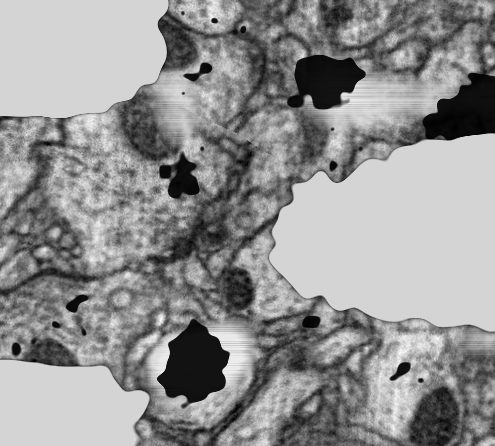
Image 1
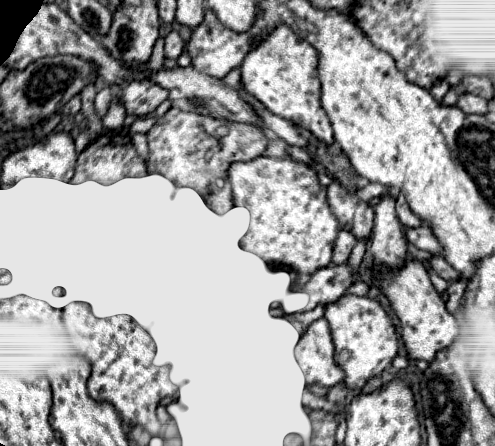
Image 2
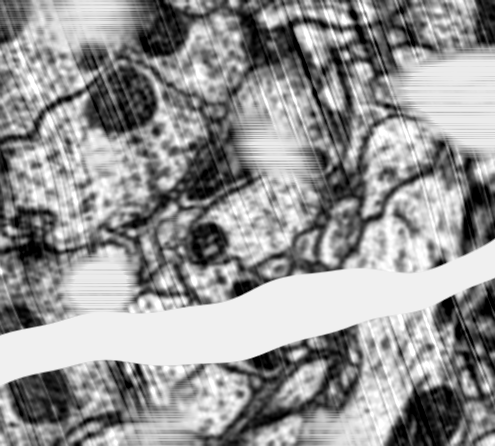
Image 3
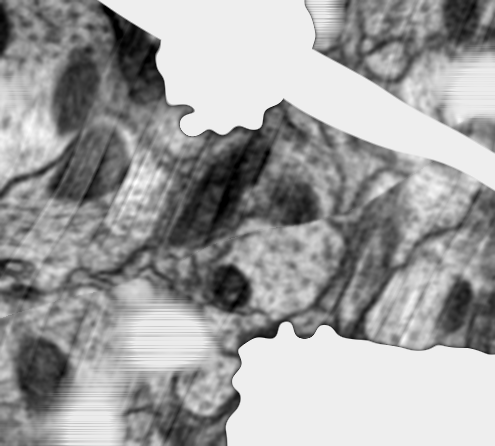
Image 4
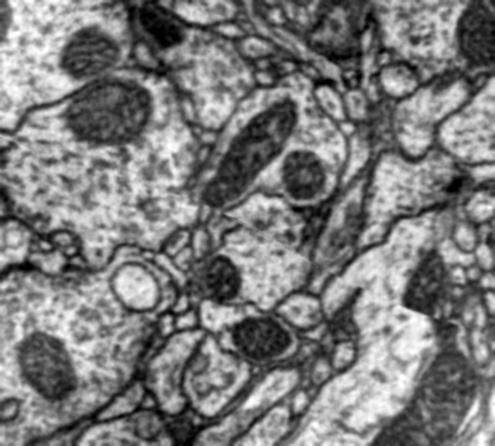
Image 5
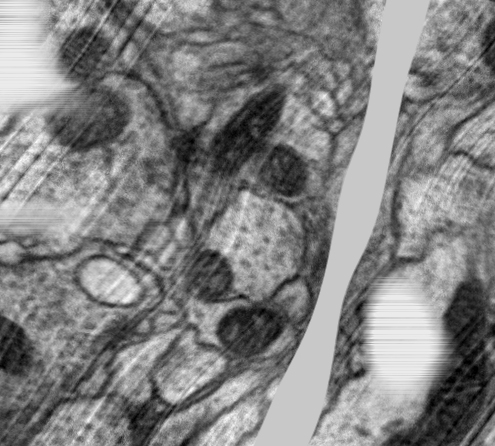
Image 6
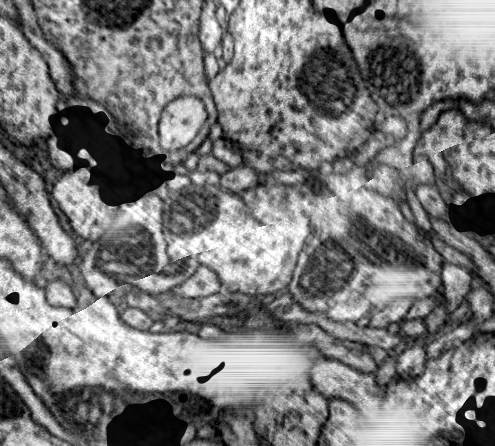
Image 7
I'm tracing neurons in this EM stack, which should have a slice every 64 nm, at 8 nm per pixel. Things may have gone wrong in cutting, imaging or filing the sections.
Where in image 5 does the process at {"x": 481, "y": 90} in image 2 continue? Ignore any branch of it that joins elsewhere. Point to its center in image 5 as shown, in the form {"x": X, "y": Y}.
{"x": 475, "y": 315}

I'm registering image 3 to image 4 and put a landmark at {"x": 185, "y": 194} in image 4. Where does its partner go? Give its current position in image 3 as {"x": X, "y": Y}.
{"x": 211, "y": 142}

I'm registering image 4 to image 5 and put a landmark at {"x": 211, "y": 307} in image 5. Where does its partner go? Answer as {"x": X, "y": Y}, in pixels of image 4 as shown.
{"x": 215, "y": 313}

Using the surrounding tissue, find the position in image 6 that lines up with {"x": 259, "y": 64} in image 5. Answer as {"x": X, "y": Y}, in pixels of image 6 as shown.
{"x": 244, "y": 66}

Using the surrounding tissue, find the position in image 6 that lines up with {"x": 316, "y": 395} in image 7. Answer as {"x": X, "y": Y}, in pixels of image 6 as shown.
{"x": 443, "y": 166}

